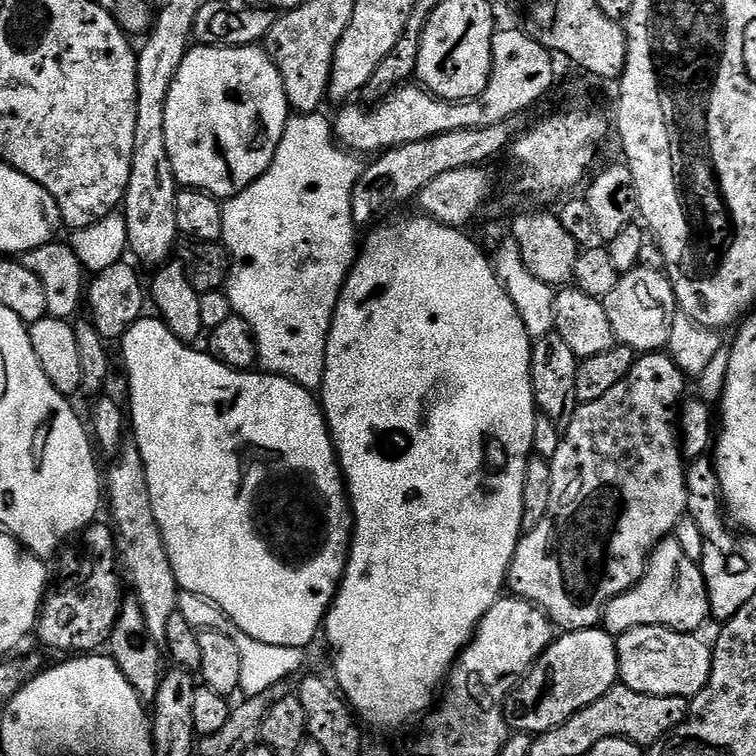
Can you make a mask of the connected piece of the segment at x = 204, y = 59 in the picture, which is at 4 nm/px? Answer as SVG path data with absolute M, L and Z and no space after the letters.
M203 46L189 47L186 58L182 58L182 66L178 66L178 74L170 86L170 98L166 98L166 150L170 154L170 166L176 175L177 185L185 188L196 188L200 192L209 192L221 202L227 202L246 190L270 166L274 154L280 145L284 127L288 121L290 109L288 99L282 86L280 72L267 51L260 46L247 48L206 48Z

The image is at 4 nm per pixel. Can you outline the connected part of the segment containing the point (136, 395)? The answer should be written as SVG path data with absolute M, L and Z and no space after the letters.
M145 314L141 316L130 330L119 341L118 347L124 351L124 368L128 371L128 396L132 399L132 408L130 404L130 428L136 431L135 447L139 448L142 454L142 462L146 470L146 482L150 482L150 502L154 506L154 518L158 518L158 526L162 530L162 538L166 542L166 550L170 554L170 566L174 566L174 574L179 582L181 589L185 592L193 592L210 602L214 602L218 607L228 615L229 621L239 631L246 633L250 638L258 642L266 642L270 646L290 646L301 650L307 649L307 644L315 638L316 632L321 631L324 618L328 614L328 608L332 604L332 599L336 596L336 590L340 586L340 579L344 577L344 571L348 565L348 550L352 547L352 505L348 503L348 490L344 479L344 471L340 469L340 460L336 457L336 446L332 443L332 433L328 431L328 420L324 417L324 409L321 401L316 400L309 389L304 388L301 384L295 384L293 380L287 380L284 376L273 376L263 370L237 370L228 368L222 362L218 362L207 351L199 347L184 344L175 336L172 331L164 325L164 321L155 315Z

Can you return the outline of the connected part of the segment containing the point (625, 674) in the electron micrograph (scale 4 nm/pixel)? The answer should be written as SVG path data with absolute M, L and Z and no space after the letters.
M638 626L634 630L626 630L616 637L618 650L619 683L630 690L638 690L638 694L654 694L655 696L697 696L706 686L712 670L712 648L700 641L701 637L687 632L675 632L672 628L662 626Z

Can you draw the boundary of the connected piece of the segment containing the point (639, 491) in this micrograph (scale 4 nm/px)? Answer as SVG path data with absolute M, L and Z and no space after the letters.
M661 350L659 352L649 352L647 354L641 355L634 363L632 363L632 369L630 374L626 378L622 378L622 382L618 382L618 386L610 386L610 390L606 390L606 394L602 394L602 398L598 398L598 402L586 402L585 404L580 404L577 407L574 418L570 422L568 428L563 429L560 445L558 446L558 454L554 454L554 458L550 461L552 465L552 481L554 482L554 487L550 490L550 510L546 510L546 518L542 518L542 522L538 522L538 526L527 529L521 535L518 546L514 550L514 558L512 559L512 565L508 568L508 579L506 581L506 588L509 593L513 596L519 596L522 600L529 600L531 604L535 604L537 608L541 608L548 619L552 621L553 625L557 629L567 630L569 632L577 632L583 628L595 628L604 619L604 611L608 608L608 603L621 596L624 592L628 592L636 583L641 580L644 576L644 572L648 569L648 559L652 557L653 550L662 543L662 541L669 539L673 535L672 532L680 524L680 519L685 519L686 513L688 511L688 491L686 490L686 457L682 451L682 437L678 427L678 413L681 411L682 405L686 399L686 393L689 381L686 379L684 372L680 369L676 363L672 361L671 356L668 355L667 351Z

